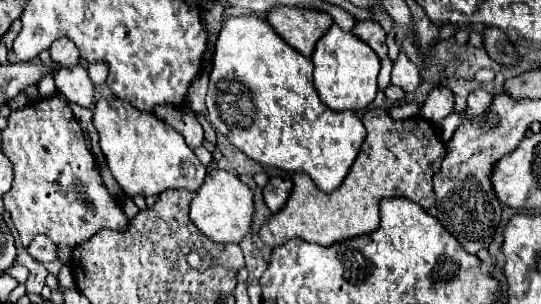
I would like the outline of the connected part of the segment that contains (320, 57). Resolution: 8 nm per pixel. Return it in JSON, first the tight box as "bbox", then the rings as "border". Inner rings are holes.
{"bbox":[312,26,380,110],"border":[[[332,26],[316,44],[312,54],[314,62],[314,86],[318,90],[320,100],[332,110],[362,110],[366,108],[378,92],[378,72],[380,58],[376,52],[360,42],[352,32],[344,32],[340,26]]]}

